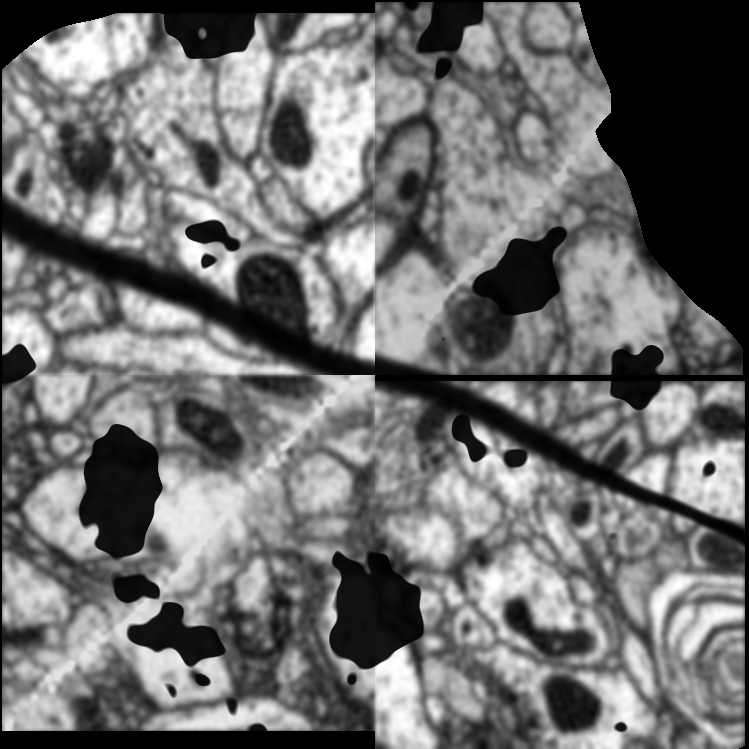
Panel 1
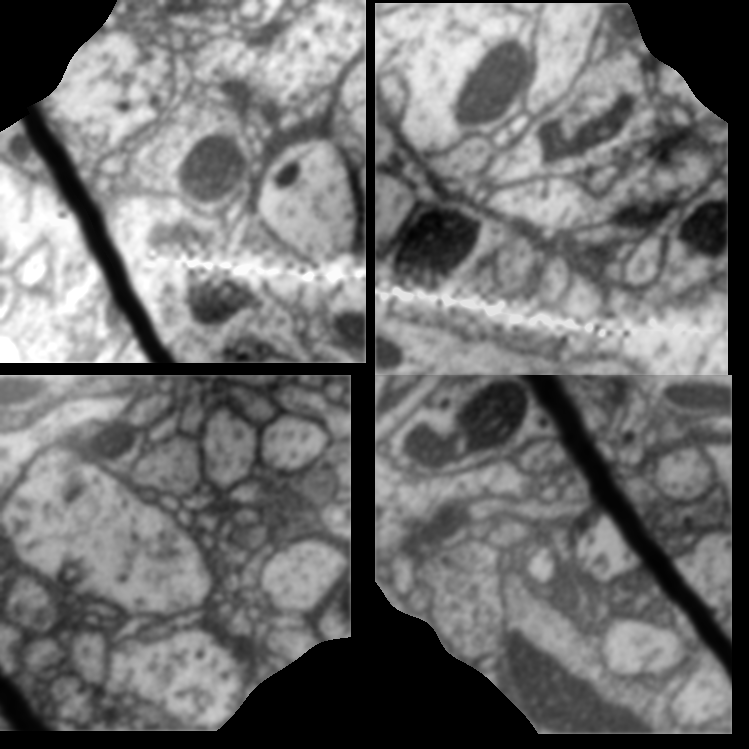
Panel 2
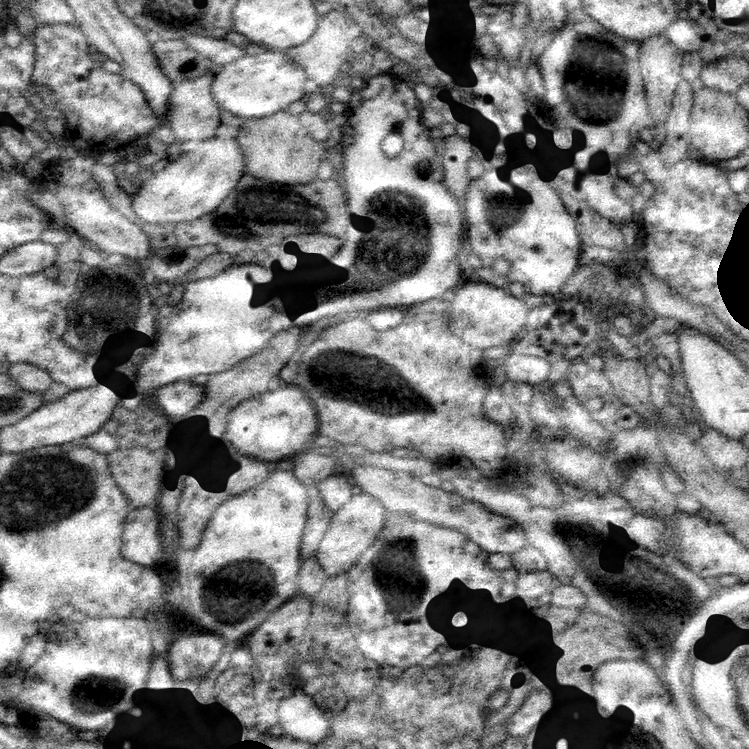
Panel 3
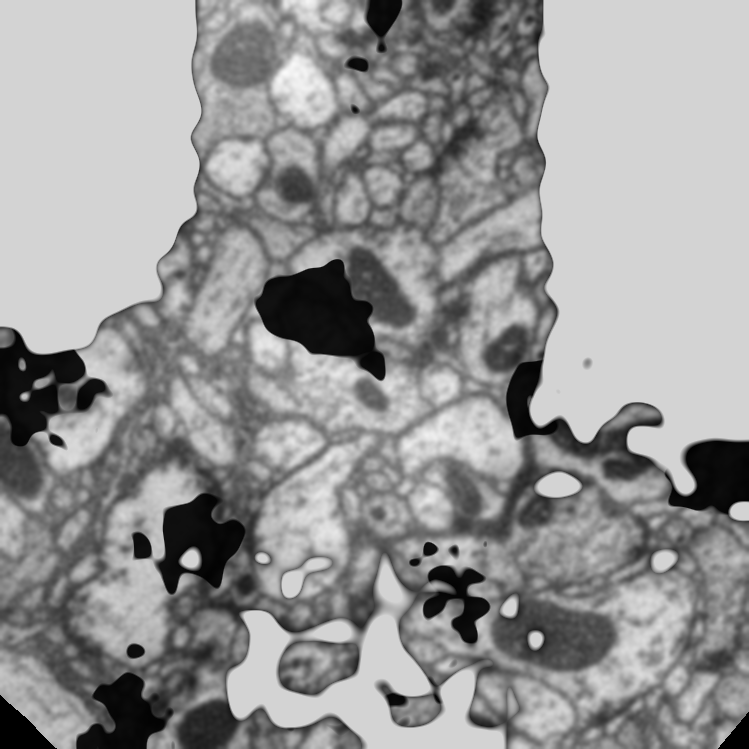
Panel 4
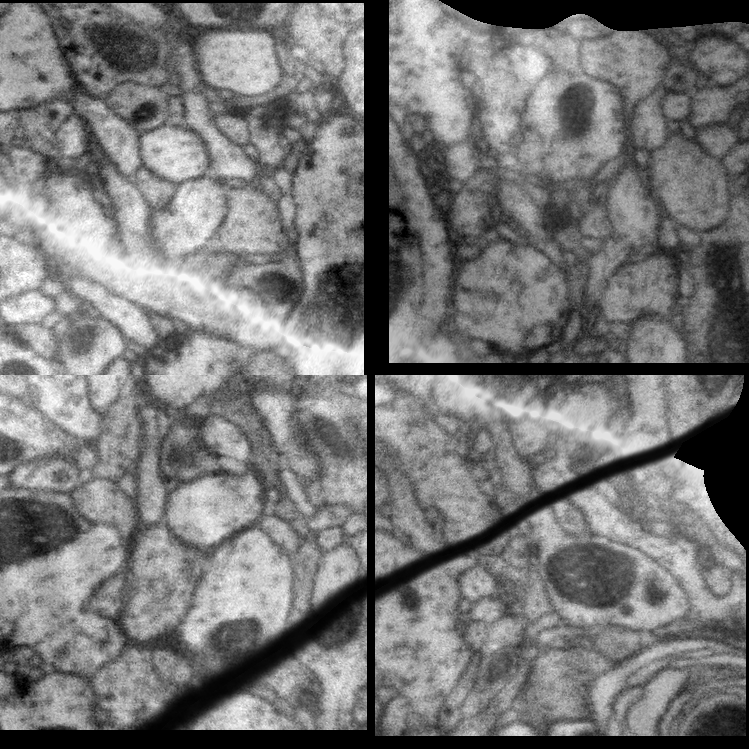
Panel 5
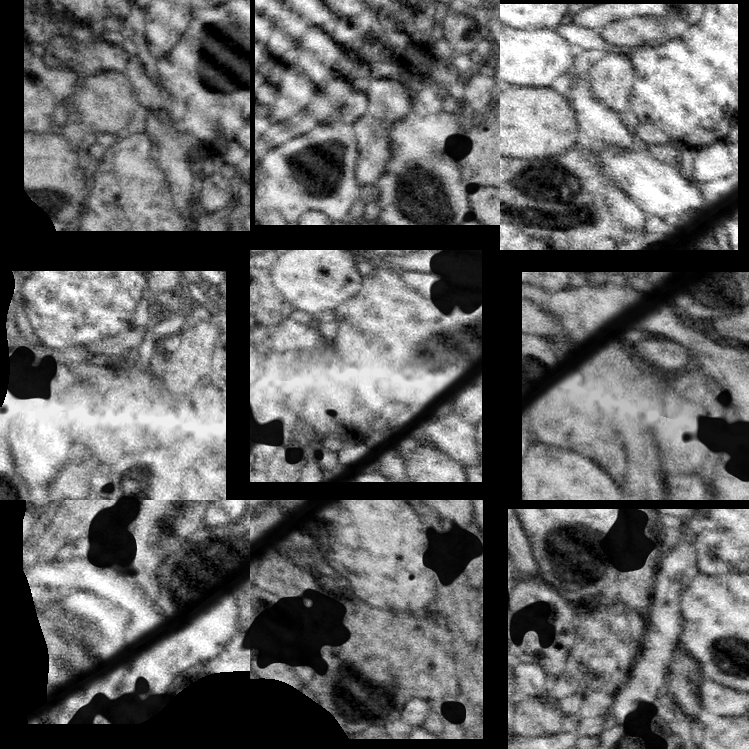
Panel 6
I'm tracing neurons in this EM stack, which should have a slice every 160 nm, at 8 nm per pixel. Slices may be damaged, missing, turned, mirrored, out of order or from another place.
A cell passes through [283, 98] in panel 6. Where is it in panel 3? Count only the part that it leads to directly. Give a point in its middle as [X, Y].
[514, 107]

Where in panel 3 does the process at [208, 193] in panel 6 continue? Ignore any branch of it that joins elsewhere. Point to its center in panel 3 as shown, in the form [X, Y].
[599, 185]

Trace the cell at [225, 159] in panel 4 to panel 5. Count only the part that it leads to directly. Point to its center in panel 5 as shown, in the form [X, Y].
[198, 207]

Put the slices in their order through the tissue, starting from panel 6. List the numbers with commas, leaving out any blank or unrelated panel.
6, 3, 5, 2, 1, 4

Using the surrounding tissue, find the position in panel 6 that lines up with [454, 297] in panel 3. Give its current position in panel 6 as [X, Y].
[341, 257]

